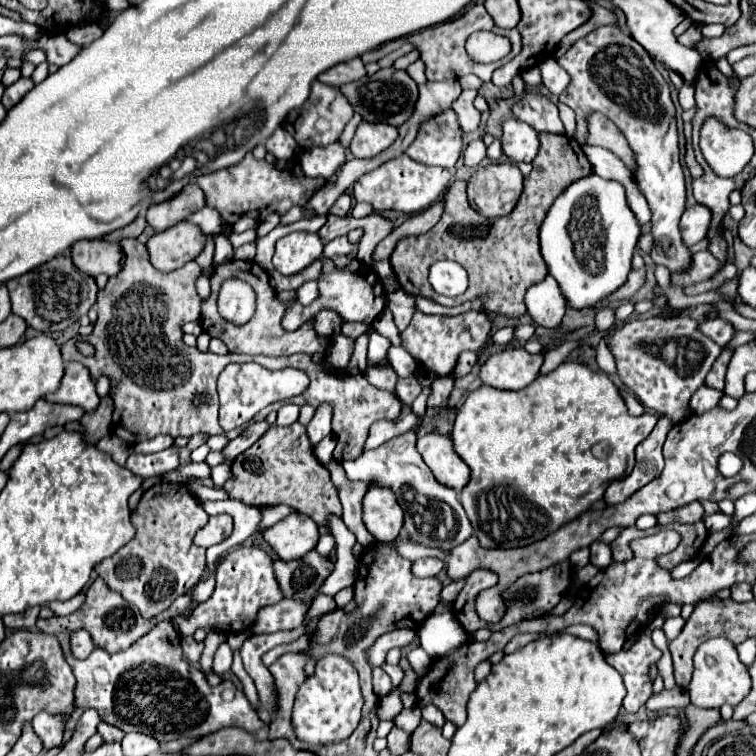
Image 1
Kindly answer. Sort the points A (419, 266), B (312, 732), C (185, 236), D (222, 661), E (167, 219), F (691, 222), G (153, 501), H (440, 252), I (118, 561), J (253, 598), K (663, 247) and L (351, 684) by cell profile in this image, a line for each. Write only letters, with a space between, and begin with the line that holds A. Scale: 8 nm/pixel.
A H
B L
C
D
E
F
G I
J
K

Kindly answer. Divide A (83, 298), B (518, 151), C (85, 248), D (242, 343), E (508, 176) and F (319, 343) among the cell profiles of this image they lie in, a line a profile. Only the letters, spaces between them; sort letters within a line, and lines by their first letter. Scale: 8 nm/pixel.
A
B
C
D F
E

